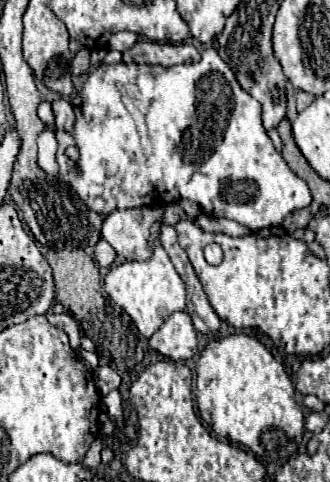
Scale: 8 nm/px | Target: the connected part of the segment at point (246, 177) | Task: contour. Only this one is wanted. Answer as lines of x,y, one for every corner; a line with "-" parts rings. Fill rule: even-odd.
214,48
204,50
202,60
196,64
180,64
180,66
148,66
148,64
114,64
114,66
98,66
96,70
92,70
82,86
82,96
78,94
72,100
74,112
76,112
76,122
72,130
56,130
56,140
58,140
58,152
56,152
56,162
58,162
58,178
72,186
78,194
78,198
96,214
108,216
114,210
130,210
130,208
142,208
142,206
158,206
164,202
178,202
182,198
186,200
194,200
196,204
202,206
202,210
210,216
224,216
230,220
236,220
240,224
244,224
250,230
262,230
262,228
272,228
272,226
280,226
284,222
286,216
290,216
296,210
302,210
310,204
310,190
304,184
304,180
300,180
284,162
284,158
276,152
276,148
272,146
272,140
268,138
264,126
262,126
262,108
260,102
254,100
236,80
234,72
230,70
230,66
218,56
218,52
-
68,146
76,146
80,152
80,174
72,176
70,170
70,160
66,158
64,150

